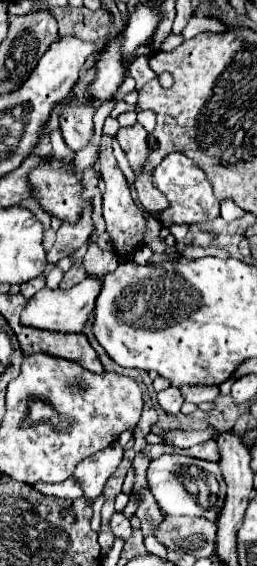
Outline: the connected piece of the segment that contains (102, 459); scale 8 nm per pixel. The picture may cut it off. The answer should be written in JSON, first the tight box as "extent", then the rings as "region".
{"extent":[73,443,123,501],"region":[[[113,443],[111,447],[105,447],[91,457],[85,457],[73,471],[73,477],[83,485],[85,497],[89,501],[95,501],[107,479],[115,473],[115,469],[121,465],[123,459],[123,447],[119,443]]]}

